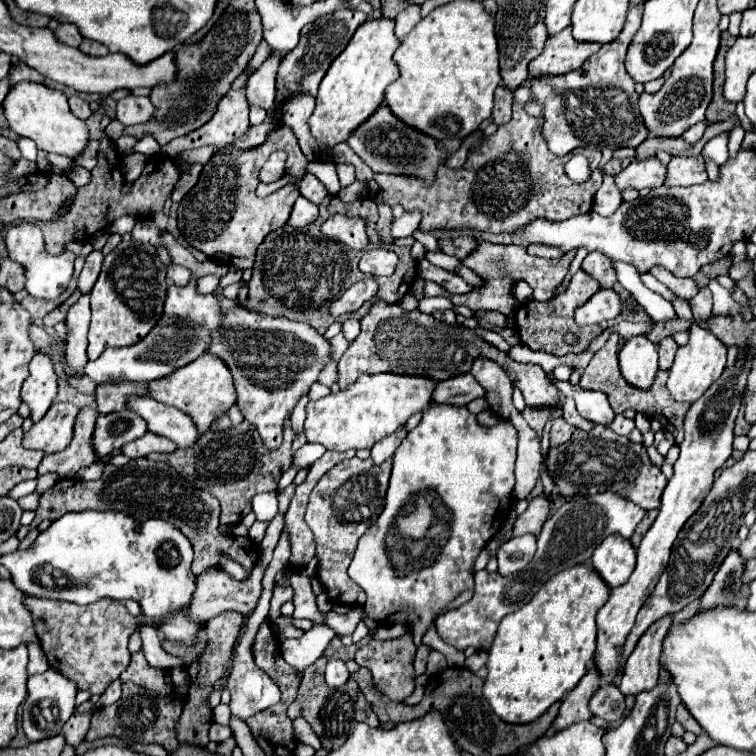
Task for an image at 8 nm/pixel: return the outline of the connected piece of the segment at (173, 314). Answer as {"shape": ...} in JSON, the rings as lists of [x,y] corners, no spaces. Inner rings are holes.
{"shape":[[[190,280],[190,284],[184,288],[170,286],[168,298],[164,304],[164,314],[156,324],[156,328],[136,346],[106,350],[98,360],[88,362],[84,366],[84,374],[90,376],[96,384],[110,382],[110,380],[112,382],[120,382],[120,380],[152,382],[156,378],[164,378],[172,374],[172,370],[186,366],[188,362],[196,360],[208,350],[210,332],[216,326],[220,326],[220,314],[222,314],[222,308],[218,304],[218,298],[214,298],[212,294],[206,294],[206,296],[196,294],[196,280]]]}

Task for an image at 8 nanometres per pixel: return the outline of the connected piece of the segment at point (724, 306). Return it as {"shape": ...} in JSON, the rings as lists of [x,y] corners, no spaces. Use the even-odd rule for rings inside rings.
{"shape":[[[715,278],[710,281],[708,288],[713,295],[712,312],[714,314],[734,314],[734,312],[742,312],[742,306],[738,306],[730,298],[730,292],[726,288],[722,288]]]}

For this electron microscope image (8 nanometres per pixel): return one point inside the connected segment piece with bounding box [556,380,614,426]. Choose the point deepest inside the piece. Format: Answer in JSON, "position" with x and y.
{"position":[593,406]}

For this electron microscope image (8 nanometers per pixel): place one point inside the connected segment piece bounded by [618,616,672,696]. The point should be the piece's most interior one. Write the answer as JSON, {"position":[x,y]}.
{"position":[641,670]}

